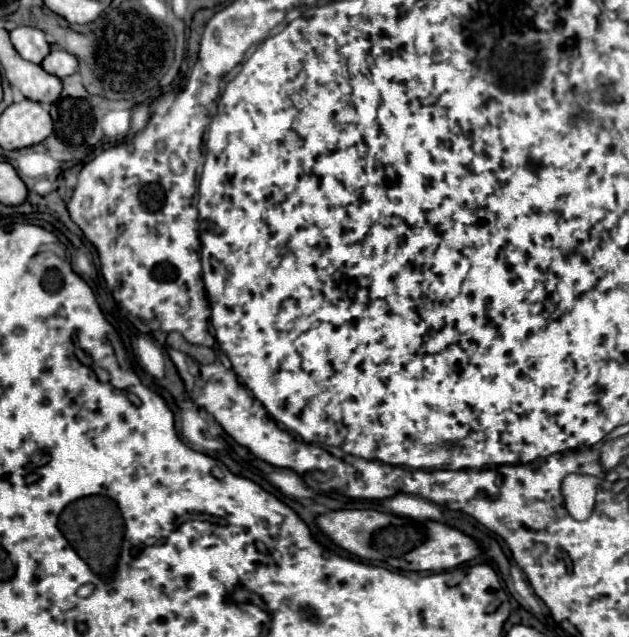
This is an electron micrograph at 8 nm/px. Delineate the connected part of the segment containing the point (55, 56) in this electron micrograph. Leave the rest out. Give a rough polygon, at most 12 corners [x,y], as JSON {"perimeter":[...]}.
{"perimeter":[[63,49],[43,59],[47,73],[65,79],[77,71],[77,59]]}

